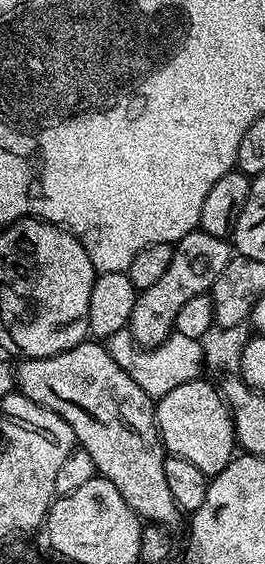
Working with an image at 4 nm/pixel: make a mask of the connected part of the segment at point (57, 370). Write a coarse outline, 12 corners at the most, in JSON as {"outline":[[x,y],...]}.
{"outline":[[101,341],[19,361],[139,519],[180,517],[155,399]]}

